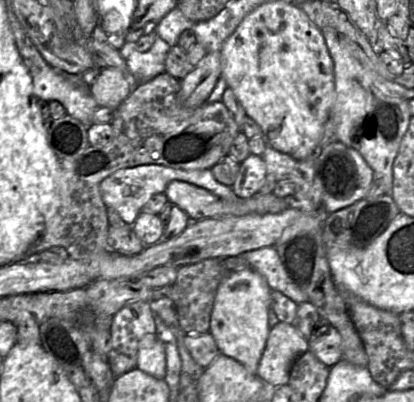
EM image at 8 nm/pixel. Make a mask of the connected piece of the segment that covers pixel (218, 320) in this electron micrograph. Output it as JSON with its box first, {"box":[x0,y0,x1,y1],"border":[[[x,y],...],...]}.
{"box":[209,266,271,375],"border":[[[248,266],[221,281],[211,312],[209,333],[220,354],[233,358],[256,375],[271,328],[268,323],[271,291],[264,277]]]}

